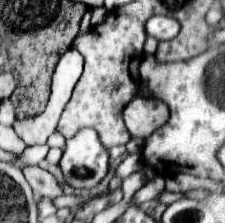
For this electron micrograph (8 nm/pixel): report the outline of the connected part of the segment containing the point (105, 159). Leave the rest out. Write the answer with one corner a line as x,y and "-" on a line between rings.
84,128
74,138
66,140
60,166
70,186
94,188
108,174
110,152
100,142
96,130

